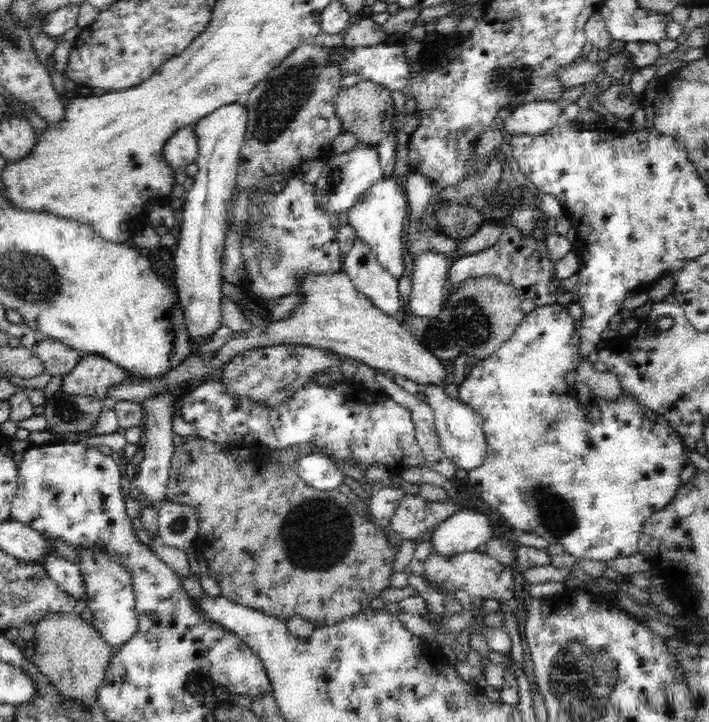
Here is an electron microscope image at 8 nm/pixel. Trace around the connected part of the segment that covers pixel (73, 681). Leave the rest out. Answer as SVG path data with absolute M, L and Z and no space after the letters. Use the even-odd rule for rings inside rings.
M74 611L53 612L35 624L35 637L32 640L34 658L31 660L43 675L50 678L61 696L82 704L97 703L98 691L104 686L113 655L112 647L92 624L76 616Z

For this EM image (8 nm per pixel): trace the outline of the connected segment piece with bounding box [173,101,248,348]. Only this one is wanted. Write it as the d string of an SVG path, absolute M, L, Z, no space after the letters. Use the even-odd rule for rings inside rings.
M242 101L220 107L211 115L195 122L198 174L187 185L186 203L182 209L182 224L180 224L180 240L178 240L178 248L174 256L173 274L181 310L184 312L187 333L191 344L196 348L200 344L206 344L208 338L223 325L220 303L223 299L222 260L227 234L225 231L225 201L228 200L228 196L232 195L232 188L236 185L239 154L242 142L244 142L246 126L248 126L248 111Z

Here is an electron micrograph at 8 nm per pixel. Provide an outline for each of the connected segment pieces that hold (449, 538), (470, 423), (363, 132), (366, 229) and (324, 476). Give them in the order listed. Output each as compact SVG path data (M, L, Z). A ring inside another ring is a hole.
M461 509L438 524L427 537L431 540L432 552L444 556L452 556L461 552L476 551L480 544L486 544L494 537L488 514L471 509Z
M422 385L421 390L427 398L424 402L434 411L434 426L446 457L454 465L466 471L482 465L487 454L487 438L483 431L480 414L457 398L446 395L444 388L440 386Z
M359 80L355 85L343 87L340 92L336 92L332 104L337 118L340 119L340 132L354 134L358 142L364 145L377 145L390 132L395 111L392 91L384 85Z
M382 176L374 186L364 192L360 202L352 206L352 210L345 216L349 225L354 227L356 237L369 245L384 270L398 280L404 274L402 238L404 239L404 220L406 220L407 208L407 199L402 188L398 186L398 182L394 178L387 179Z
M321 452L302 456L289 465L306 484L313 486L316 490L336 491L344 482L344 475L336 467L332 458Z

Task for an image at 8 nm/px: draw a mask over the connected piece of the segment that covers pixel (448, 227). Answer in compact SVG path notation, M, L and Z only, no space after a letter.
M437 203L434 210L441 232L456 241L470 239L485 224L479 210L472 205Z

